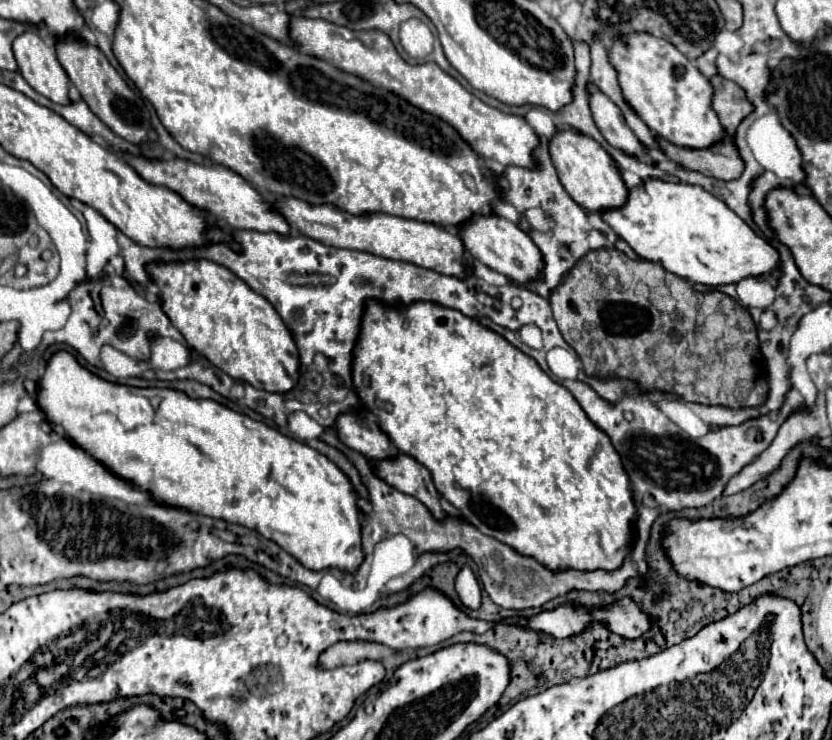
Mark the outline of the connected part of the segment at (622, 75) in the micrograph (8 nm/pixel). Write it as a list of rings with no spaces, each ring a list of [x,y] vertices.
[[[632,33],[614,39],[608,55],[618,71],[624,99],[654,135],[686,149],[708,149],[724,139],[726,129],[720,125],[720,119],[712,109],[714,87],[710,79],[670,41],[648,33]]]

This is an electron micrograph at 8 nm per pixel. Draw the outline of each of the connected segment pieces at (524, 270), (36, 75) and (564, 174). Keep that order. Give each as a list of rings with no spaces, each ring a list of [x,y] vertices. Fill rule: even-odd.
[[[490,215],[490,217],[472,217],[468,223],[460,229],[462,241],[468,249],[468,253],[482,261],[486,267],[502,273],[510,283],[514,285],[526,285],[530,281],[536,281],[542,277],[544,271],[544,257],[540,249],[536,249],[532,237],[522,231],[516,223]]]
[[[24,31],[14,41],[14,55],[22,77],[32,89],[54,103],[70,105],[68,75],[58,63],[54,45],[46,45],[36,31]]]
[[[572,129],[558,131],[550,139],[550,157],[558,171],[560,183],[580,207],[592,213],[604,213],[608,209],[620,209],[624,207],[624,201],[628,201],[628,187],[624,185],[614,159],[596,141],[592,141],[592,137]]]

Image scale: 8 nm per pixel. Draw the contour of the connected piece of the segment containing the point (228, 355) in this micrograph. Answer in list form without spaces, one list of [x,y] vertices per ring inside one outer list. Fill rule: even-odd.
[[[200,259],[188,263],[152,263],[148,265],[148,273],[152,281],[160,287],[160,299],[172,325],[184,335],[186,343],[196,353],[204,355],[212,365],[228,373],[232,379],[246,381],[256,389],[268,393],[288,393],[298,385],[300,355],[290,329],[284,325],[276,309],[262,295],[248,289],[248,285],[242,279],[238,279],[230,269]]]

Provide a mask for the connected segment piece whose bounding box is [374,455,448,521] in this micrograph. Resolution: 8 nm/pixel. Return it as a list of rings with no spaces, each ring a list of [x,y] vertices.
[[[398,455],[394,459],[374,461],[374,469],[376,475],[388,485],[422,501],[438,521],[444,521],[444,517],[448,517],[448,513],[440,505],[440,493],[434,487],[432,475],[414,457]]]

